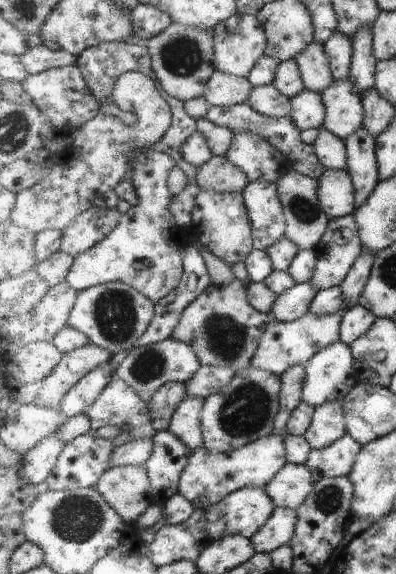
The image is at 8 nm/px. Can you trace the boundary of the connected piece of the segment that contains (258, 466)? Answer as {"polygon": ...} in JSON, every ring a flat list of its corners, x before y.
{"polygon":[[275,432,233,453,216,454,204,447,193,452,190,464,182,474,180,493,187,496,197,509,206,511,237,490,267,487,288,463,286,435,280,436]]}

